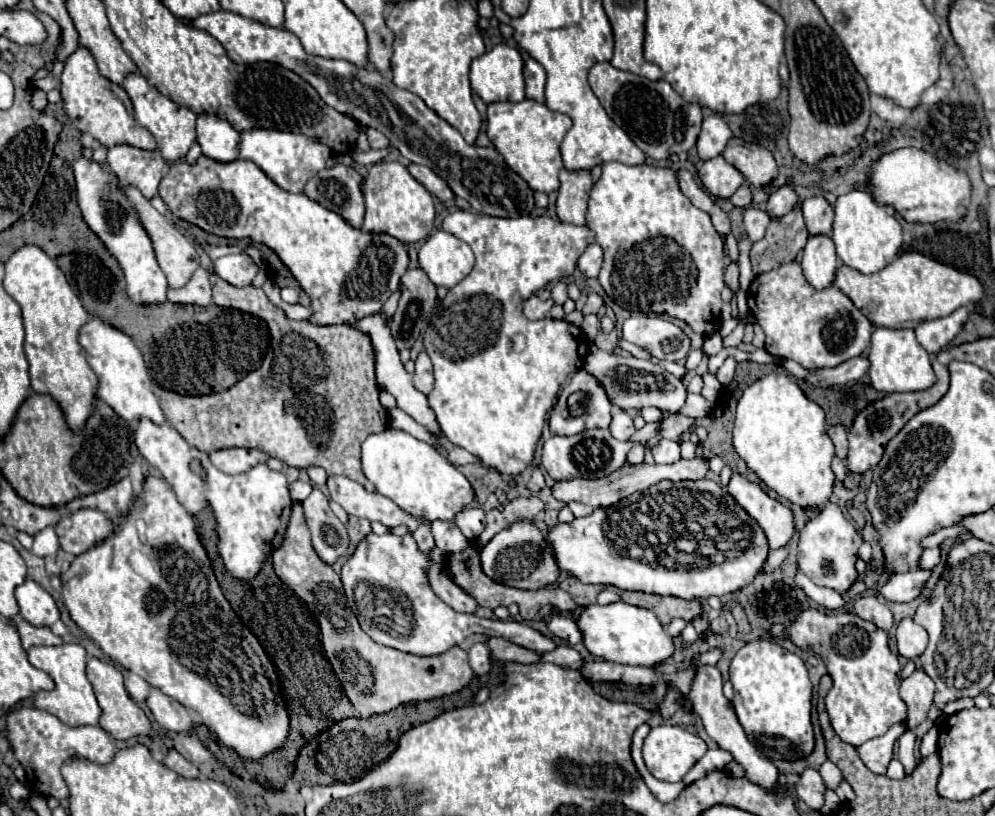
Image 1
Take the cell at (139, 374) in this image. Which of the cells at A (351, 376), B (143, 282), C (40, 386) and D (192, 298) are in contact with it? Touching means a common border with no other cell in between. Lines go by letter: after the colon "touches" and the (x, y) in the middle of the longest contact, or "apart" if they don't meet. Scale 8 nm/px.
A: touches (158, 402)
B: apart
C: touches (86, 357)
D: apart

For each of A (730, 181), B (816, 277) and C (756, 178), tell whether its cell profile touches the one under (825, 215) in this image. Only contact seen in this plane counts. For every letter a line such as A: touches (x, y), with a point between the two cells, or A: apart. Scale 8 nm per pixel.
A: apart
B: touches (819, 234)
C: apart

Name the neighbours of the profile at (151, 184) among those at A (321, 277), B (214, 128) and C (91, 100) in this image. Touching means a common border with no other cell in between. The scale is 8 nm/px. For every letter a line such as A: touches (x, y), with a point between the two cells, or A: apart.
A: touches (162, 179)
B: apart
C: touches (132, 146)

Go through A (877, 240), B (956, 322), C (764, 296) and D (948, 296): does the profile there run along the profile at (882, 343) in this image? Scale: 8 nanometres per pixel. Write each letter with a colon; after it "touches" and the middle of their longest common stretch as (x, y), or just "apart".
A: apart
B: touches (921, 344)
C: touches (870, 340)
D: touches (894, 328)

